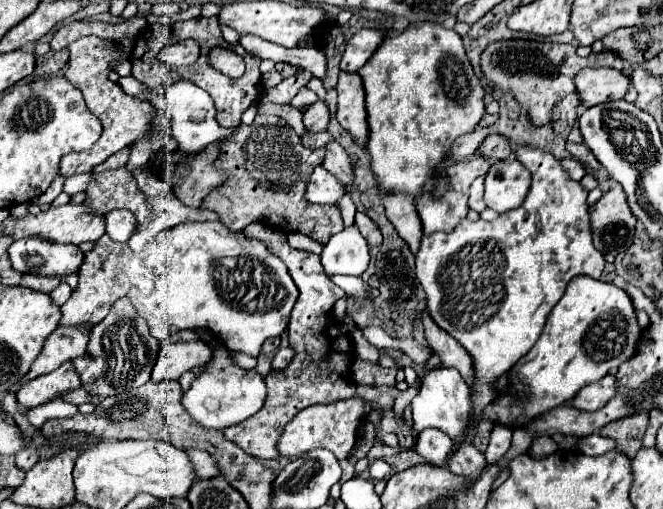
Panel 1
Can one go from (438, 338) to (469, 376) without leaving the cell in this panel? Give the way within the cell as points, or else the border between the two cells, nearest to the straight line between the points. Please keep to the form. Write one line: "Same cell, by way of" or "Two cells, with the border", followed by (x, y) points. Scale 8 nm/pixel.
Same cell, by way of (452, 356)

